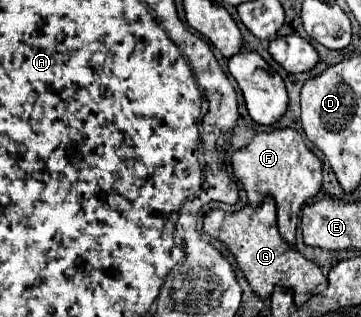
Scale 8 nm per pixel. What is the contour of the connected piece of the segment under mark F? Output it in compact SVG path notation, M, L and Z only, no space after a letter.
M273 129L257 133L251 143L231 155L233 173L245 185L251 205L259 205L265 195L271 195L277 205L277 225L279 233L291 245L295 243L295 229L299 211L305 201L319 193L323 169L317 155L305 145L303 135L297 129Z

